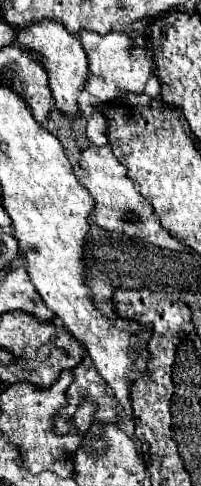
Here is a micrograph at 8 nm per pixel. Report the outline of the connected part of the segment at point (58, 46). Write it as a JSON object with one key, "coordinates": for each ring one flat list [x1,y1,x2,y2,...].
{"coordinates":[[44,20,44,22,34,22,30,28,18,32,18,42,24,44,26,48,34,50,36,54,40,54,42,64,48,70,50,88,52,88,52,96,56,100,56,108,66,118,80,118,82,112,80,112,78,96,84,90,84,82,88,80,88,58,82,50,80,40,72,38,72,34,68,34,66,28,60,26,60,22]]}

